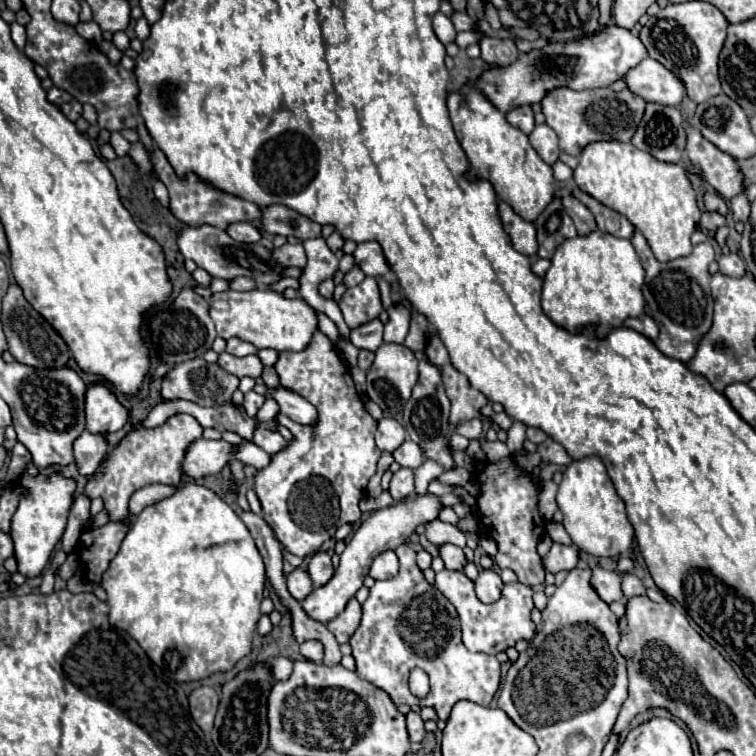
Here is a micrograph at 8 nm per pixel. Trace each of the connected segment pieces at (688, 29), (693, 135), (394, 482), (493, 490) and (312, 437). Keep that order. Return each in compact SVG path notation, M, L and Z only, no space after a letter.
M691 1L667 5L661 9L643 25L639 39L643 41L651 59L665 65L683 81L687 97L695 103L703 103L721 93L717 63L727 37L727 27L729 21L715 5L705 1Z
M685 121L685 131L687 131L687 147L685 153L697 165L705 181L723 197L731 199L743 191L743 175L739 173L735 159L721 149L717 149L711 141L701 137L697 129L693 129L691 123Z
M399 469L393 479L391 479L391 485L389 485L389 493L395 501L411 495L415 491L415 475L413 475L413 469Z
M503 459L497 463L487 463L481 473L481 495L477 499L479 519L489 533L497 541L499 553L493 557L501 569L513 569L523 585L537 585L545 581L545 571L541 565L541 557L537 553L537 541L541 539L545 527L543 519L537 511L537 485L519 473L513 459Z
M315 331L307 349L299 353L289 353L289 351L281 353L279 361L275 363L275 369L279 373L283 387L299 393L317 407L319 421L315 427L305 427L279 413L277 415L279 425L287 427L293 433L295 441L289 443L281 453L273 455L271 465L261 469L253 479L253 487L261 501L265 523L273 529L277 541L285 547L287 553L297 557L307 557L319 551L321 545L335 535L341 523L357 523L361 519L359 501L367 495L367 483L375 475L377 461L381 455L373 437L377 431L377 421L365 411L365 405L359 399L359 393L347 371L347 365L343 363L335 345L321 331Z

